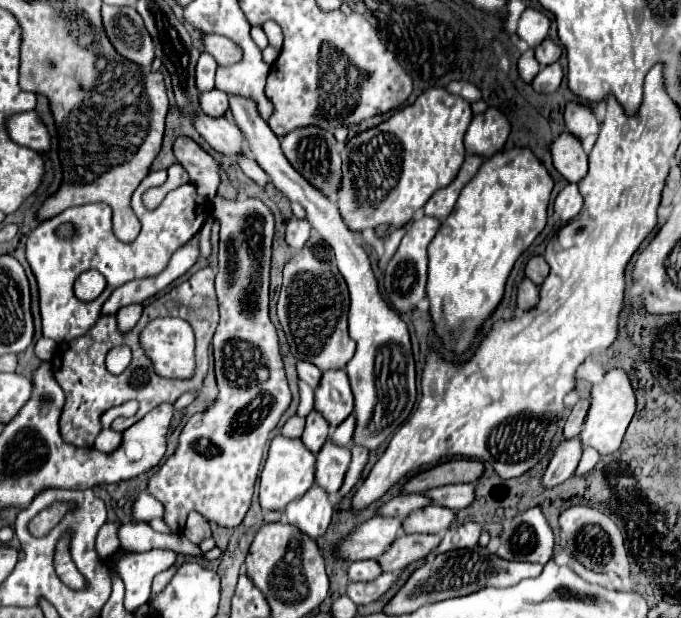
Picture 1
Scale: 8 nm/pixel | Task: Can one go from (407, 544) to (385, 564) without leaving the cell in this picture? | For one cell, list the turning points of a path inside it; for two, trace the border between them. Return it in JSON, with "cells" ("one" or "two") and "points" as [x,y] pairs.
{"cells":"one","points":[[394,549]]}

